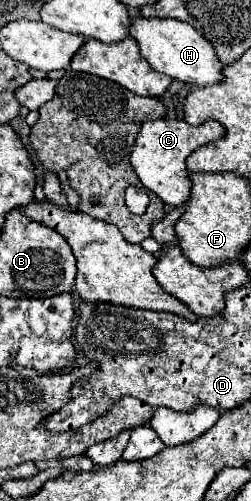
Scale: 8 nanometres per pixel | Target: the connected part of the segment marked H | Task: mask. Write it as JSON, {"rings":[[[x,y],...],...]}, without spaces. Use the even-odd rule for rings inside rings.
{"rings":[[[136,18],[130,26],[130,36],[138,42],[142,56],[148,60],[148,64],[162,74],[172,76],[174,80],[194,84],[194,86],[210,86],[220,84],[224,80],[224,64],[220,62],[214,46],[198,34],[190,24],[184,24],[180,20],[148,20],[148,18]]]}

